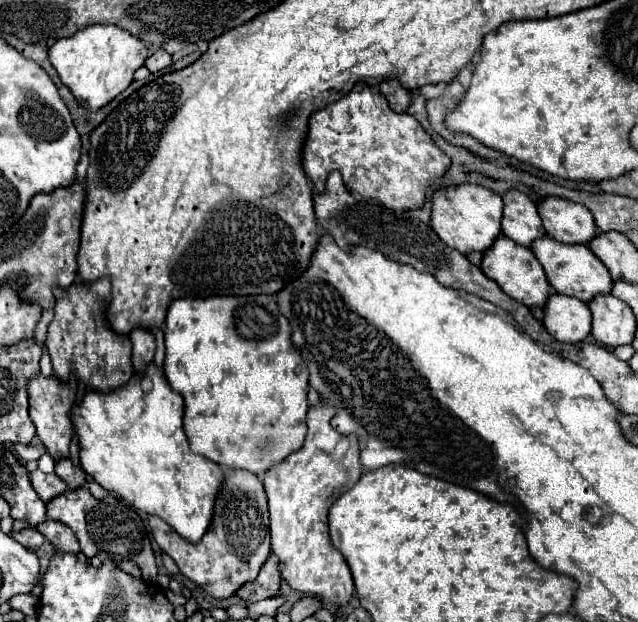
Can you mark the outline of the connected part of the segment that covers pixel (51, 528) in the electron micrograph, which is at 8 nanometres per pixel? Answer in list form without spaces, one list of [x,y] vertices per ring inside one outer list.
[[[47,518],[43,524],[37,526],[37,530],[39,530],[39,532],[41,532],[41,534],[43,534],[43,536],[57,548],[57,550],[79,554],[77,538],[75,538],[75,534],[71,532],[71,528],[67,528],[65,524]]]

